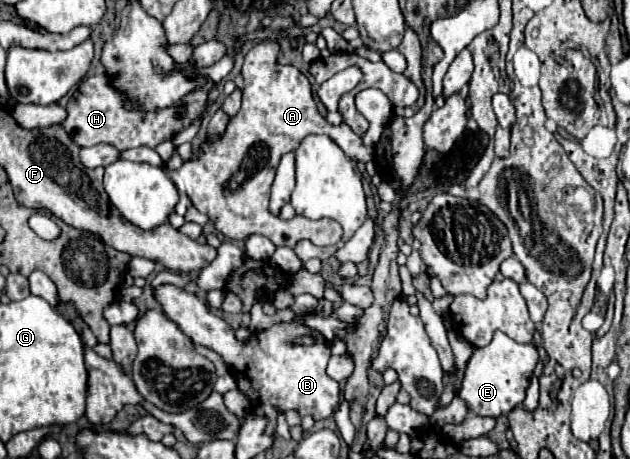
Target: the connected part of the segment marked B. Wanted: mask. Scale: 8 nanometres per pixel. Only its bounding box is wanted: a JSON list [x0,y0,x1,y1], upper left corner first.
[155,283,341,435]

